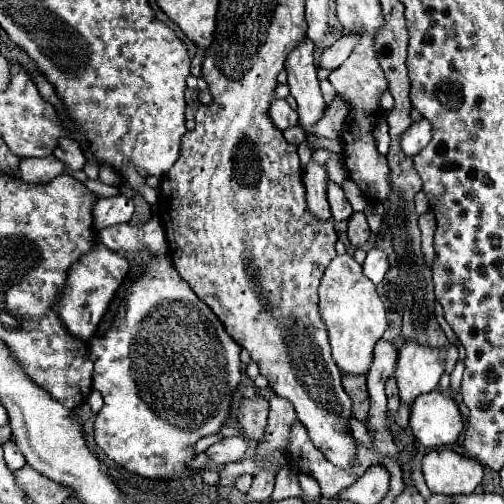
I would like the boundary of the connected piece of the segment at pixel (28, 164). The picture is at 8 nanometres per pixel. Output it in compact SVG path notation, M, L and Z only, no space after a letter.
M53 155L51 157L43 157L43 159L21 159L21 165L19 165L19 177L27 183L47 183L59 175L67 173L67 167L55 159Z

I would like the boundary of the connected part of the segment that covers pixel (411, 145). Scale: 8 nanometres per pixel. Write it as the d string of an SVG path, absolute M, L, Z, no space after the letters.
M419 119L419 121L413 121L409 129L401 135L401 149L405 151L405 155L413 157L429 141L431 141L431 123L427 119Z

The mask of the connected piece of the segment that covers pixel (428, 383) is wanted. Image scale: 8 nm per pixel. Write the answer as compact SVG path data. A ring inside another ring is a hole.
M407 341L399 351L395 379L399 385L399 397L409 407L421 393L435 391L439 377L443 375L441 361L445 355L441 349L429 349Z

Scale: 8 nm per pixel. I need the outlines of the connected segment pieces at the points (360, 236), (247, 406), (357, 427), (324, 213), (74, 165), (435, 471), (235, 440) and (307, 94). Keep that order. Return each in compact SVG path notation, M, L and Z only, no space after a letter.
M353 213L353 217L349 219L347 237L349 237L349 243L355 247L361 247L369 241L371 231L369 231L369 225L367 225L367 219L363 213Z
M257 395L255 401L243 399L241 407L237 411L237 421L239 421L243 433L257 443L261 441L261 437L265 433L267 411L269 411L269 403L261 395Z
M355 417L351 419L351 431L353 431L353 437L355 437L355 441L359 441L359 443L363 443L363 447L367 447L367 449L373 449L371 445L371 435L369 435L369 431L367 431L367 427L361 423L361 421L357 421Z
M311 159L305 167L303 181L307 187L307 205L309 205L311 213L317 219L331 219L331 211L329 211L329 203L327 203L327 183L329 183L327 167L319 165Z
M61 137L59 139L59 145L53 151L53 155L59 157L71 171L77 171L77 169L81 169L85 165L85 157L81 153L79 143L73 141L73 139L69 139L69 137Z
M447 447L431 449L423 457L423 475L431 493L473 493L483 481L485 469L477 459L459 455Z
M225 437L207 449L209 457L217 465L241 461L247 455L247 441L243 437Z
M305 39L297 49L293 49L285 61L289 73L291 95L297 101L299 125L307 137L317 137L311 127L321 119L325 111L325 101L317 81L317 67L313 65L313 43Z

